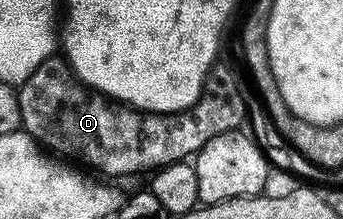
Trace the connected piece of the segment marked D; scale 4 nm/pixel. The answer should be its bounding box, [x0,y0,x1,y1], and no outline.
[19,57,244,175]

